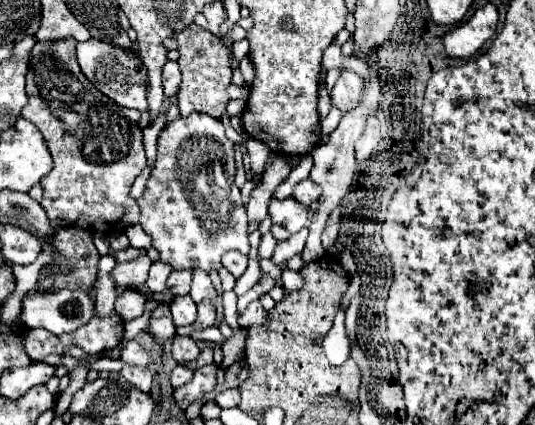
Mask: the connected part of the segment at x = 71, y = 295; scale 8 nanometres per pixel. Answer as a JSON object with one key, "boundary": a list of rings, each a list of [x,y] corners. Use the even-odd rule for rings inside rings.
{"boundary":[[[94,288],[90,290],[54,290],[54,292],[36,292],[34,296],[28,296],[24,300],[22,306],[22,314],[20,314],[20,322],[28,328],[44,328],[52,334],[66,334],[66,332],[74,332],[76,328],[84,326],[86,322],[90,322],[94,314]]]}

